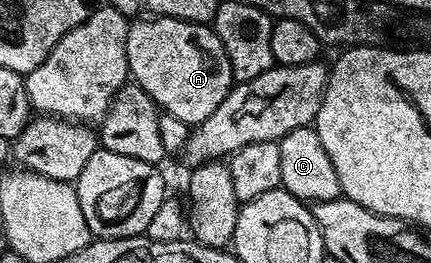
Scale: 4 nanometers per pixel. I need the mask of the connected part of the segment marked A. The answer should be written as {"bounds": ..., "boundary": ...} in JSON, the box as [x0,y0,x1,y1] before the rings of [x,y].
{"bounds":[127,16,233,126],"boundary":[[[168,16],[139,18],[128,27],[127,71],[130,79],[140,84],[162,111],[174,114],[181,122],[192,126],[205,122],[205,118],[225,102],[233,87],[229,54],[225,54],[225,46],[221,46],[221,38],[217,38],[214,27]]]}

